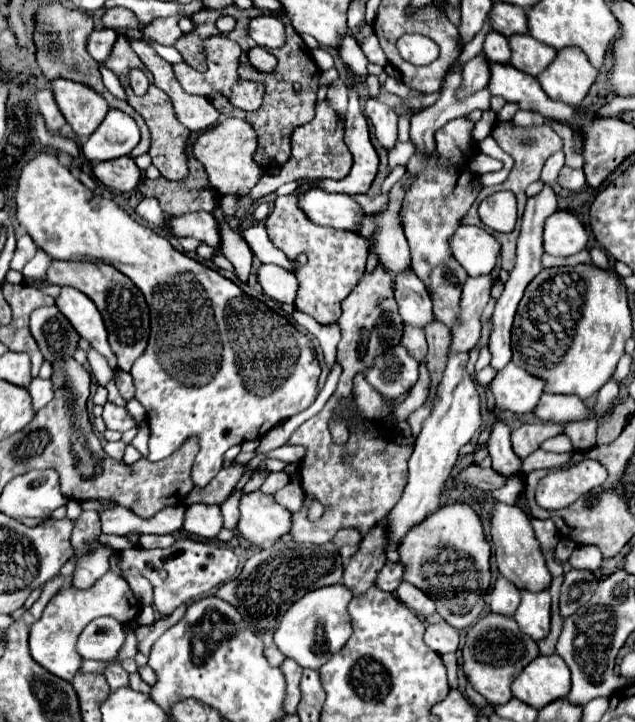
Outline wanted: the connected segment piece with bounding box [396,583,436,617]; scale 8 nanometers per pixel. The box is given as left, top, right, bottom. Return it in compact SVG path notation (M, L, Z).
M402 583L402 585L398 587L396 595L398 595L398 599L400 599L406 607L410 607L410 609L412 609L416 615L420 615L420 617L428 617L428 615L436 613L436 605L432 603L432 599L428 599L428 595L424 595L418 587L414 587L414 585L410 585L410 583Z

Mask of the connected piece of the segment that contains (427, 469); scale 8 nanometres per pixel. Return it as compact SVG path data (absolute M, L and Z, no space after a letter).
M457 353L450 355L448 365L444 371L444 379L438 389L438 401L432 407L432 415L424 421L422 433L416 439L414 453L410 457L410 475L408 485L396 503L396 507L386 517L386 537L390 547L398 547L400 539L416 527L416 523L422 523L428 515L432 515L438 505L440 497L446 489L446 483L450 479L452 467L456 465L458 451L462 445L466 445L478 431L482 417L480 417L480 397L476 391L476 381L466 371L469 354Z

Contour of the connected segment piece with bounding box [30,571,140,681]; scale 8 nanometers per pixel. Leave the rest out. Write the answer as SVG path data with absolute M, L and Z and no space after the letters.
M108 571L102 579L98 579L96 585L90 589L76 589L76 587L68 589L68 587L64 587L46 605L40 621L36 621L32 625L30 655L48 673L52 673L64 681L72 681L74 675L80 671L80 663L82 663L82 657L76 651L76 639L82 633L82 629L92 619L102 617L102 615L110 615L110 617L118 619L120 623L128 623L138 615L138 607L140 607L140 603L132 595L132 589L128 587L128 583L112 571Z

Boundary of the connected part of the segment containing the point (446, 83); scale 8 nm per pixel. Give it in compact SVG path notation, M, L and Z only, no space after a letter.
M454 61L454 63L450 65L450 69L446 71L442 83L440 83L440 99L438 99L432 107L420 111L418 115L414 115L414 117L410 119L410 123L412 123L412 127L410 127L410 139L416 143L416 149L418 149L418 151L430 153L430 151L434 149L432 145L434 145L434 133L436 133L436 129L440 129L440 127L442 127L444 123L448 123L450 119L460 117L460 115L468 115L468 113L472 113L474 109L484 109L484 111L490 109L490 91L488 91L488 89L476 91L476 93L468 95L468 97L458 97L456 91L460 89L460 85L462 85L462 67L460 67L458 61Z

